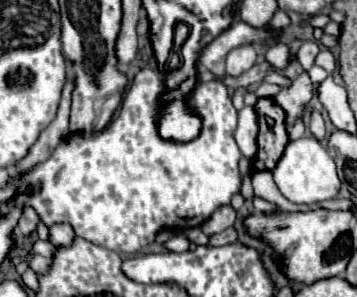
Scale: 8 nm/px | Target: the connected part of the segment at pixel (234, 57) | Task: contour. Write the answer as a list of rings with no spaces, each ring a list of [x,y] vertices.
[[[240,46],[234,48],[228,56],[226,56],[226,74],[228,76],[240,76],[246,70],[250,70],[258,60],[258,54],[254,50],[254,46]]]

